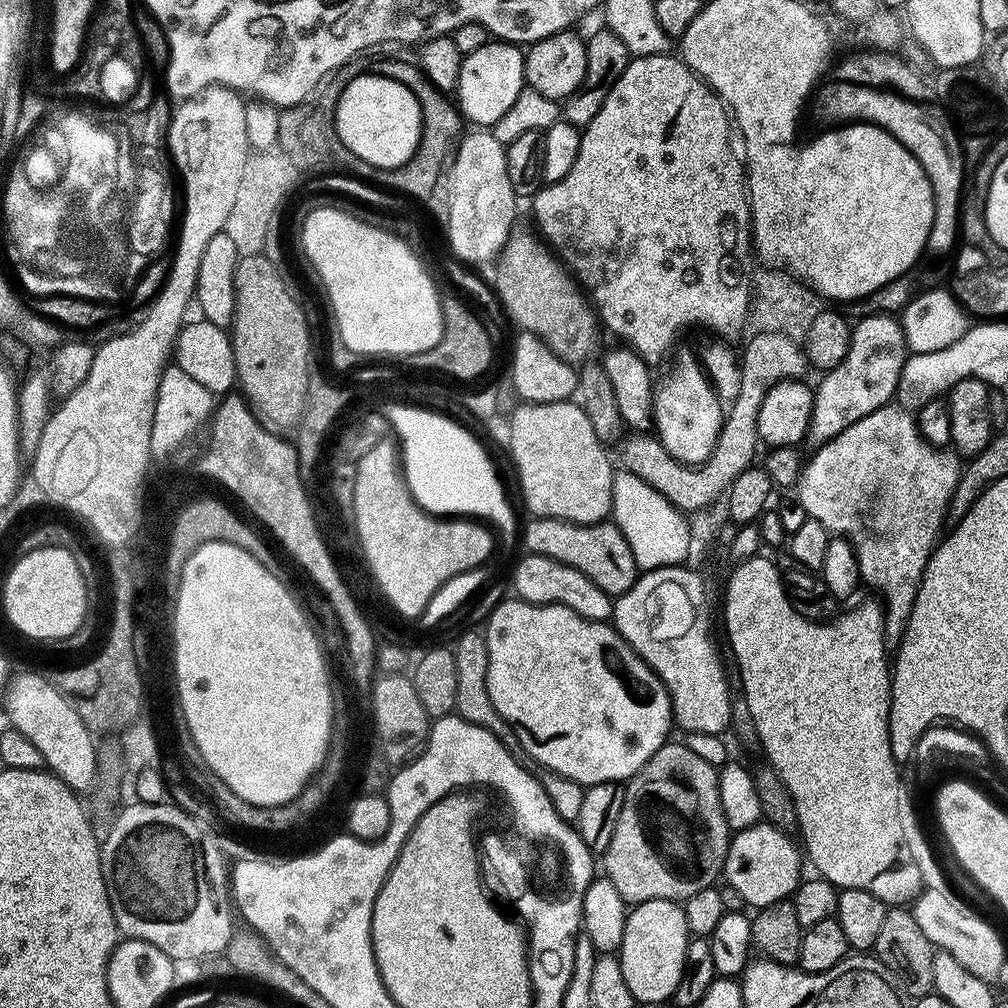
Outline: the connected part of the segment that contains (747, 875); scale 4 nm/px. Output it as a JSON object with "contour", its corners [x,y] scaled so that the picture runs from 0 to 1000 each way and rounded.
{"contour":[[[753,815],[731,824],[723,832],[716,869],[722,879],[732,883],[739,898],[746,899],[747,897],[747,902],[750,903],[759,901],[773,893],[783,892],[790,881],[793,880],[796,874],[796,868],[794,868],[794,849],[796,853],[796,845],[791,834],[789,837],[786,832],[787,830],[783,826],[772,823],[768,818],[761,815]]]}

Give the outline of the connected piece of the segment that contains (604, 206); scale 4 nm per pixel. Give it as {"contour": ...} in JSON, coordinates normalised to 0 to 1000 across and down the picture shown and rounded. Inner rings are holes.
{"contour":[[[667,55],[632,56],[624,59],[621,69],[603,90],[593,113],[589,113],[589,121],[585,121],[582,127],[578,128],[573,157],[567,168],[558,178],[547,180],[538,186],[526,202],[532,209],[531,225],[535,233],[547,243],[551,253],[566,267],[570,277],[581,287],[598,324],[603,324],[615,336],[612,338],[627,345],[644,363],[650,363],[654,357],[661,356],[663,348],[670,343],[675,328],[686,321],[702,321],[704,328],[715,329],[714,333],[718,335],[736,328],[738,320],[742,317],[742,310],[744,313],[744,303],[748,298],[748,243],[744,225],[744,199],[740,189],[739,168],[732,155],[730,160],[730,155],[726,152],[726,143],[722,140],[723,112],[718,100],[679,63],[678,59],[674,55]]]}

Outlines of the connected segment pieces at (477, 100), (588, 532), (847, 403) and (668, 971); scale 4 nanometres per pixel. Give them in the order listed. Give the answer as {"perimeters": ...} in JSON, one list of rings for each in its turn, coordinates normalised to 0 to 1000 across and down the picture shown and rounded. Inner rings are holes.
{"perimeters":[[[[503,42],[487,43],[470,49],[465,56],[463,53],[457,59],[456,72],[454,73],[454,81],[452,82],[452,90],[450,92],[451,102],[454,104],[459,118],[464,121],[469,119],[472,122],[469,124],[472,125],[487,125],[492,123],[494,117],[498,117],[498,113],[502,113],[502,109],[506,109],[506,105],[510,105],[510,97],[514,97],[514,93],[522,85],[521,53],[511,44]]],[[[548,512],[525,515],[520,524],[520,540],[530,552],[550,554],[562,562],[569,562],[585,577],[589,577],[604,591],[616,591],[625,581],[629,581],[633,564],[629,558],[629,550],[610,519],[570,520],[564,516],[551,516]]],[[[867,311],[854,314],[842,328],[839,353],[835,355],[835,359],[831,363],[822,366],[816,372],[818,374],[813,383],[809,384],[801,438],[805,438],[808,442],[817,440],[833,431],[840,423],[853,418],[860,411],[865,411],[869,406],[880,404],[889,392],[893,371],[902,351],[903,346],[898,339],[897,324],[890,314],[882,311]]],[[[642,893],[624,904],[613,951],[617,967],[632,997],[659,996],[662,992],[664,995],[670,989],[681,954],[684,932],[682,909],[672,894]]]]}

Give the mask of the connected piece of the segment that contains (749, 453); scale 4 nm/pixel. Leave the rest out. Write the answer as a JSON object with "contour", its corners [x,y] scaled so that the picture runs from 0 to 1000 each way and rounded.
{"contour":[[[755,327],[750,331],[739,343],[738,354],[737,351],[733,354],[735,382],[732,395],[721,402],[711,440],[698,460],[690,463],[675,460],[647,431],[623,431],[614,438],[618,467],[628,468],[637,474],[637,478],[653,486],[653,490],[660,492],[680,510],[696,506],[714,490],[722,488],[729,474],[748,460],[752,445],[752,403],[756,403],[756,395],[760,395],[764,383],[777,377],[798,377],[801,374],[804,358],[797,344],[793,340],[789,341],[791,338],[785,332]]]}

